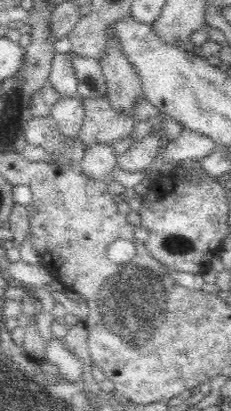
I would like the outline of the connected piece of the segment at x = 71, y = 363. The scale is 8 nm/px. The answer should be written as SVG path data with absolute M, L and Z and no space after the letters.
M53 337L46 343L46 353L41 361L55 365L58 372L71 383L82 384L83 361L72 355L60 338Z

